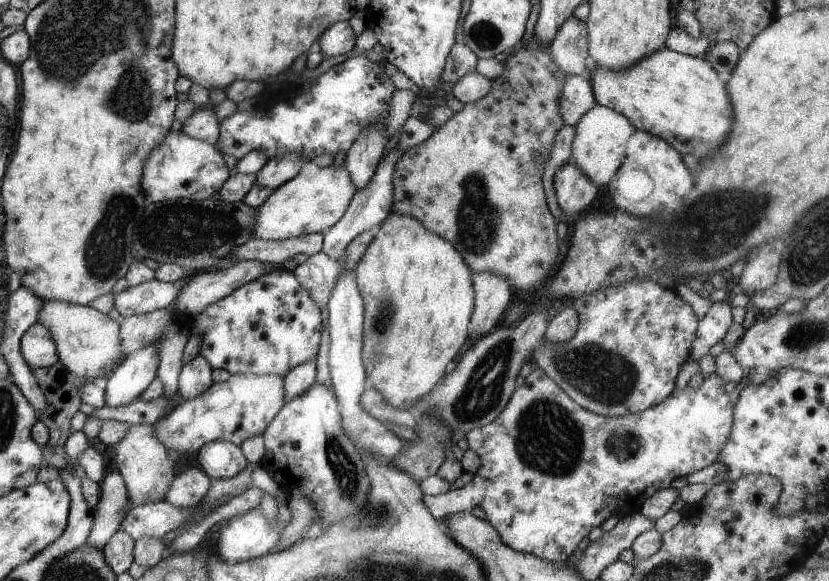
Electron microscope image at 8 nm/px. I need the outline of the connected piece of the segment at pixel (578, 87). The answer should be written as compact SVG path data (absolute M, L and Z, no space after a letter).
M565 75L558 95L558 111L564 124L574 125L580 116L595 105L588 80L580 75Z

